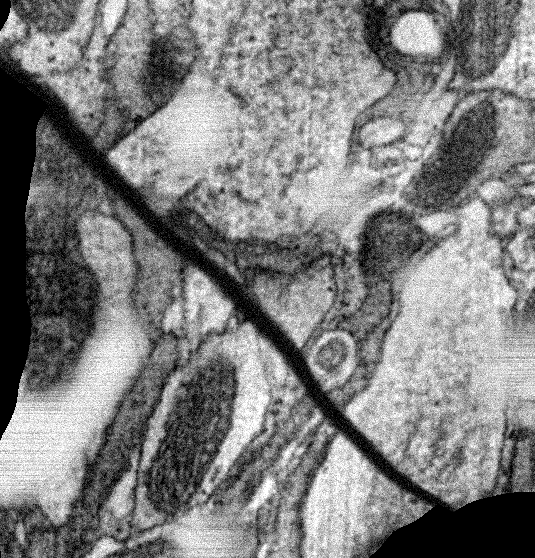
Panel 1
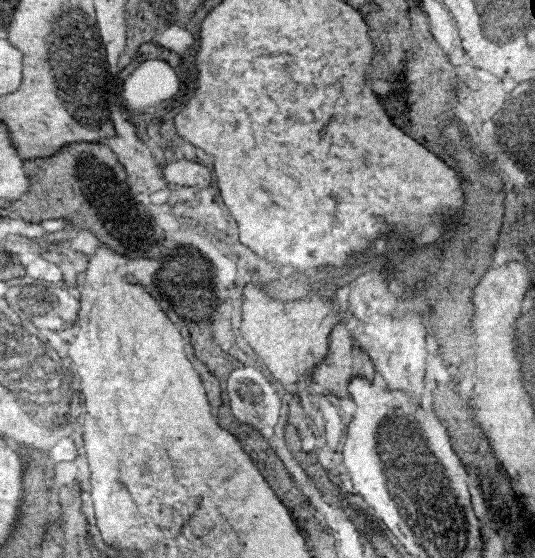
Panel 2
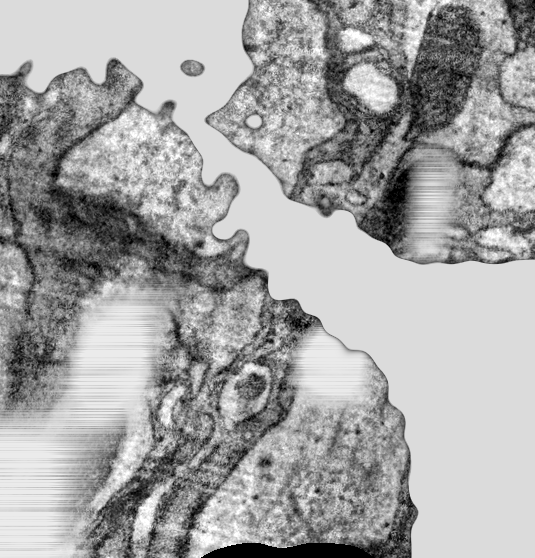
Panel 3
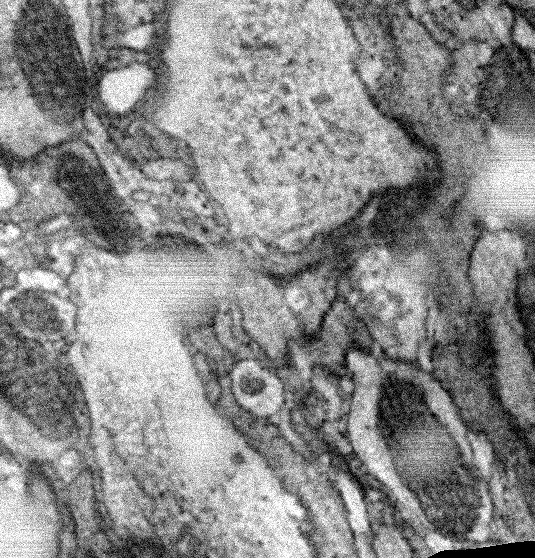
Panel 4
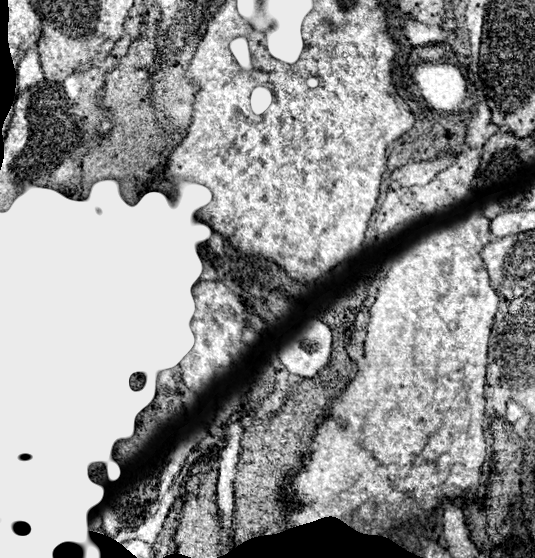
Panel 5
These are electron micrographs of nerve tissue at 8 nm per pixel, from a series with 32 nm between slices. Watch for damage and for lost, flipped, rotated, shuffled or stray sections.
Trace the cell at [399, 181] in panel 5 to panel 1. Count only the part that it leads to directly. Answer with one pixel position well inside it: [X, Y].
[376, 133]

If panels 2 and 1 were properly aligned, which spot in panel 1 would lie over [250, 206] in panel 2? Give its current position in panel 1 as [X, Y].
[318, 170]

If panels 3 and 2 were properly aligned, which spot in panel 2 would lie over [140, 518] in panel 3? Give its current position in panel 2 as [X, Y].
[350, 531]

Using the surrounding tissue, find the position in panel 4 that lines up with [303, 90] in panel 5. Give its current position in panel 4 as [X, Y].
[253, 86]

